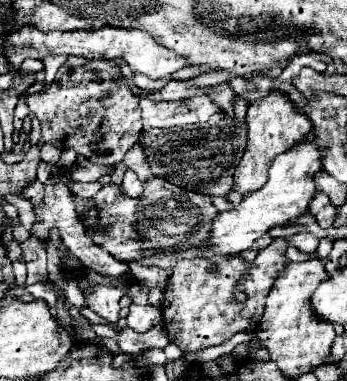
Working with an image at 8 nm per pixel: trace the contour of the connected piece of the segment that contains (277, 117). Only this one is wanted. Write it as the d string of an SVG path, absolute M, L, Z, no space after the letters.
M279 91L269 93L265 99L261 99L257 103L251 103L247 109L245 123L247 123L247 147L245 147L245 153L239 161L239 165L235 167L235 191L239 191L239 193L249 193L249 191L261 189L267 181L267 171L269 171L273 159L279 153L293 147L297 141L301 141L313 129L307 115L303 115L303 111L295 109L295 105L287 97L287 93L279 93Z

